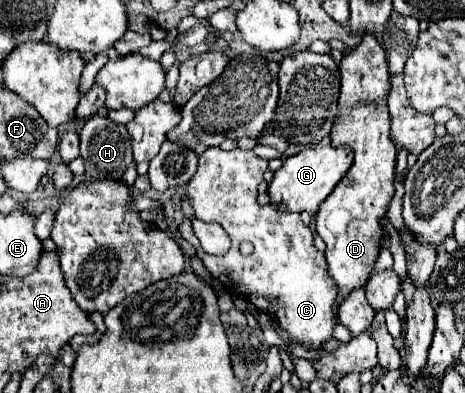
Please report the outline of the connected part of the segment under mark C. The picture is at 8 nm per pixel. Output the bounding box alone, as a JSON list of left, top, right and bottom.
[179,148,337,350]

